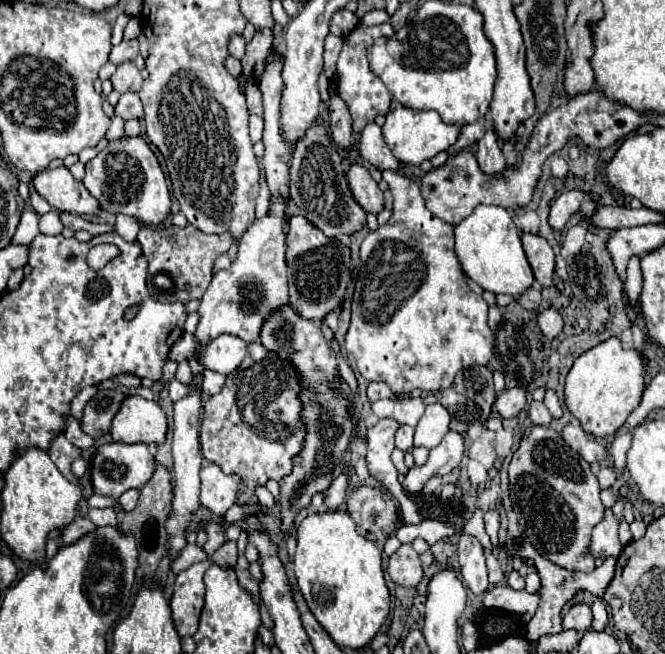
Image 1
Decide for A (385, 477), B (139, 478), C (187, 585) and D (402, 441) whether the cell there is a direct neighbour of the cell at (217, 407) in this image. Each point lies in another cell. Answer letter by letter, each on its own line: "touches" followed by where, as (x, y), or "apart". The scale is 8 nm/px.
A: apart
B: apart
C: apart
D: apart

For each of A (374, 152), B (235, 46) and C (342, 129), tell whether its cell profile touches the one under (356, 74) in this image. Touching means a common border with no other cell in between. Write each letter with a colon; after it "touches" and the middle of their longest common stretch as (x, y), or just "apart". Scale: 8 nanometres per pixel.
A: touches (362, 127)
B: apart
C: touches (349, 111)

